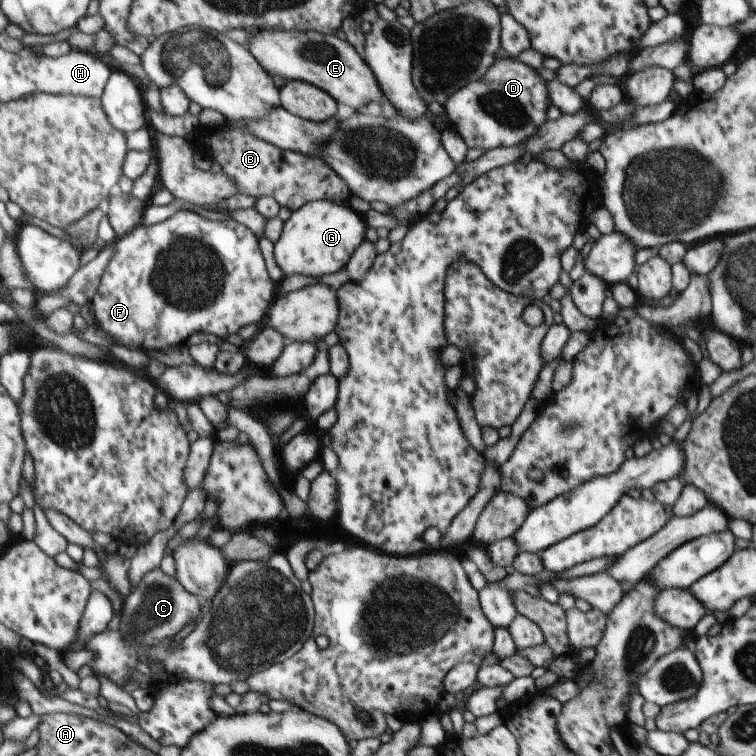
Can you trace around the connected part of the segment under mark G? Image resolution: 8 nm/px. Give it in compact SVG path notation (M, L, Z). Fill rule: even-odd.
M320 199L302 205L299 209L292 212L292 215L284 223L282 234L275 242L273 253L285 276L304 275L319 279L326 275L344 269L348 264L352 253L366 239L368 226L361 213L356 212L349 204L339 205L334 201Z

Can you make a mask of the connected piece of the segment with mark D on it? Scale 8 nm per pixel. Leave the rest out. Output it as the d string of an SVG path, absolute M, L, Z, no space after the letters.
M496 58L494 64L481 79L470 81L466 86L453 92L443 108L449 126L452 126L463 138L467 148L484 148L489 151L498 146L516 146L524 143L547 121L546 112L550 105L551 100L545 80L535 69L512 58Z

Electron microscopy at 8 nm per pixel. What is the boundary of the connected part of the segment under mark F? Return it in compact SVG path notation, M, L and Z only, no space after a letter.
M178 211L164 222L149 227L143 226L138 232L133 232L120 240L115 240L113 248L113 257L104 269L97 293L92 297L90 305L95 315L96 324L111 337L112 342L126 346L131 350L142 350L144 352L147 352L147 350L166 350L184 344L189 336L198 334L198 332L208 332L208 334L214 334L218 338L237 335L240 328L265 320L270 306L276 299L278 285L268 274L265 258L259 247L259 239L252 230L234 219L217 222L204 218L193 211Z

